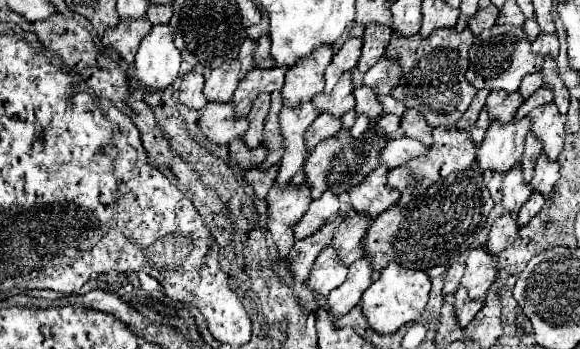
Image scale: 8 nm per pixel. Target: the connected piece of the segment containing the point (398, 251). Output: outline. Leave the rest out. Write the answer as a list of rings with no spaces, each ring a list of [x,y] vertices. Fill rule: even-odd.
[[[469,167],[465,171],[457,171],[455,175],[449,175],[447,179],[433,183],[425,195],[415,197],[409,207],[401,207],[401,205],[393,205],[391,209],[387,209],[385,213],[381,213],[369,227],[367,231],[367,239],[363,241],[365,247],[365,255],[371,257],[373,261],[373,269],[381,271],[387,267],[387,263],[395,261],[403,267],[409,269],[429,269],[433,265],[439,263],[447,263],[451,257],[471,251],[475,247],[481,247],[487,241],[487,235],[491,231],[491,225],[495,223],[495,201],[489,193],[489,187],[485,183],[485,173],[479,171],[479,167]]]

